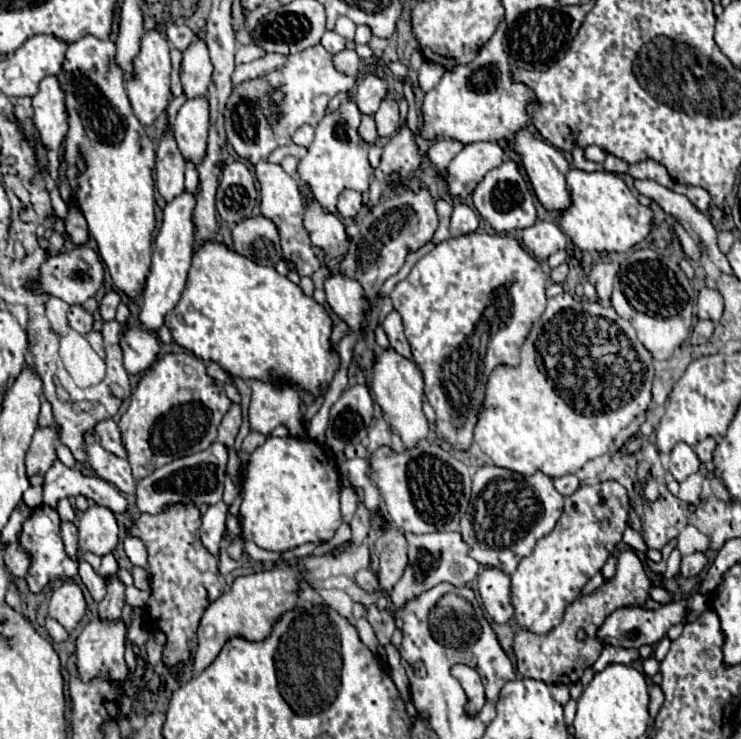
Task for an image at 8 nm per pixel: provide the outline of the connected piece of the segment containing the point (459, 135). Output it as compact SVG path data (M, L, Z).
M499 24L497 34L481 48L477 58L467 66L457 66L447 70L441 82L425 94L423 100L423 118L425 126L421 134L425 138L455 138L463 144L481 142L481 140L511 140L521 128L533 124L533 116L527 112L529 104L535 104L537 98L533 90L521 82L513 82L511 62L505 56L503 40L507 25Z

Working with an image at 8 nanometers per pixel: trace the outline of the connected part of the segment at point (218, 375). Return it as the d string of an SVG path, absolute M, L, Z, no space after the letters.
M209 362L207 364L207 372L215 378L215 380L221 380L221 382L227 382L227 384L233 384L233 378L231 378L231 374L227 374L219 364L215 364L215 362Z

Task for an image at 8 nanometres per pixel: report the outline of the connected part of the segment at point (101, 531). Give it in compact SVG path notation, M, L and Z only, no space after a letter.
M91 504L77 522L79 530L79 548L93 552L97 556L105 556L115 550L119 538L119 526L115 520L115 514L101 506L101 504Z

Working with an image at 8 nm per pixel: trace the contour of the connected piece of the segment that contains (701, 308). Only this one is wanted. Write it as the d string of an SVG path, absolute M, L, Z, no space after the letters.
M707 286L701 288L697 302L697 316L719 322L721 314L723 314L723 296L719 294L719 290L711 290Z

